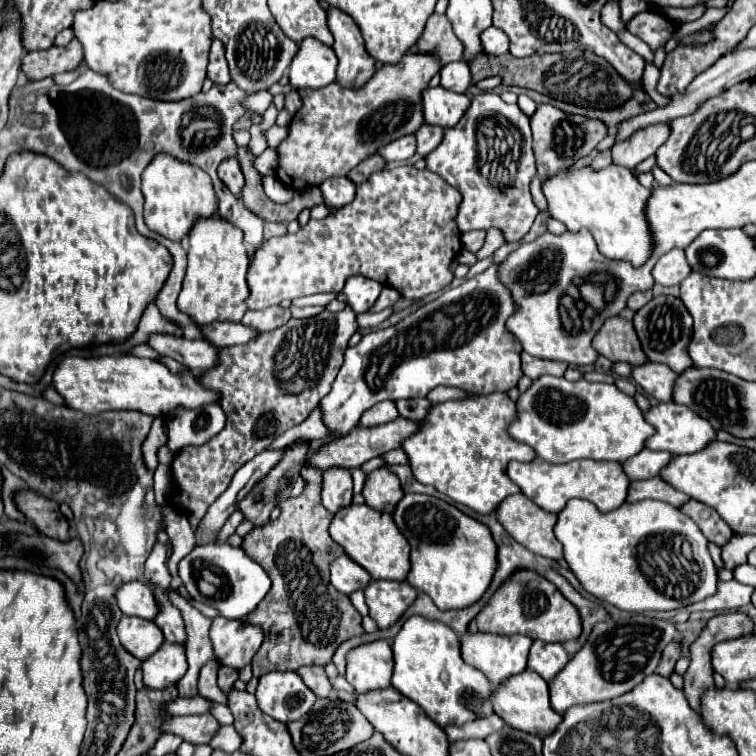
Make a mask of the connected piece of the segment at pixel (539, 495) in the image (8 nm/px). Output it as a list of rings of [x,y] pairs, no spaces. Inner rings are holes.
[[[531,461],[531,463],[509,463],[509,477],[513,483],[521,487],[521,493],[527,495],[531,501],[541,505],[545,511],[559,513],[565,509],[569,499],[587,499],[599,511],[607,513],[621,507],[627,499],[629,491],[629,477],[623,471],[621,463],[601,463],[601,461],[571,461],[571,463],[545,463],[545,461]]]

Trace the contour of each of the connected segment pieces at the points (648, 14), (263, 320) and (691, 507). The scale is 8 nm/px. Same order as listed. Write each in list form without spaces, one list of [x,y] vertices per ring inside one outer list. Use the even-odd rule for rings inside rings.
[[[643,11],[627,23],[627,29],[639,39],[643,39],[655,53],[673,37],[673,33],[677,31],[677,23],[669,21],[665,15],[657,11]]]
[[[275,305],[275,307],[267,307],[263,311],[247,311],[241,323],[255,325],[255,329],[259,329],[259,331],[271,331],[275,327],[281,327],[289,319],[291,319],[291,311],[283,309],[281,305]]]
[[[691,499],[691,501],[687,501],[687,505],[683,505],[681,511],[687,513],[687,515],[703,529],[705,537],[707,537],[709,541],[713,541],[715,545],[723,547],[723,545],[733,537],[731,527],[719,517],[719,513],[717,513],[713,507],[705,505],[705,503],[701,503],[701,501]]]

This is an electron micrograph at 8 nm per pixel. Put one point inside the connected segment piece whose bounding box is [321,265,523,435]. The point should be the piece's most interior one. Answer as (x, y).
(459, 339)

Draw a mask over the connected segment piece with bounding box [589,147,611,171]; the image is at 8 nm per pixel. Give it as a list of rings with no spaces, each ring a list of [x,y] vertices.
[[[611,147],[605,149],[605,151],[601,151],[601,153],[589,163],[589,167],[595,169],[595,171],[599,171],[599,169],[603,169],[603,167],[607,167],[607,165],[611,165]]]

